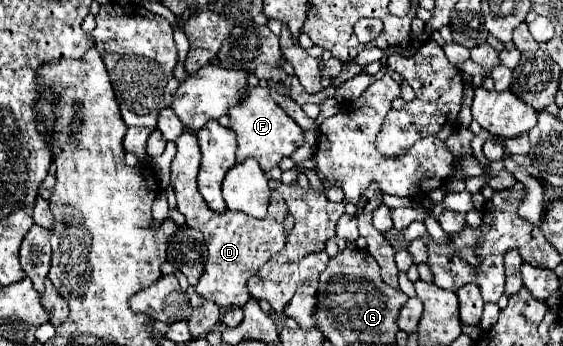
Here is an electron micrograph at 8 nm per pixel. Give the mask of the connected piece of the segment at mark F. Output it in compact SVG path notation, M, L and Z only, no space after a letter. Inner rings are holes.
M260 85L248 89L246 97L240 99L240 103L228 111L228 117L230 117L230 129L238 137L236 159L244 161L252 157L258 161L264 173L268 173L272 167L278 167L282 157L290 157L306 141L304 131L298 127L298 123L292 117L288 117L284 109L274 103L270 91Z

